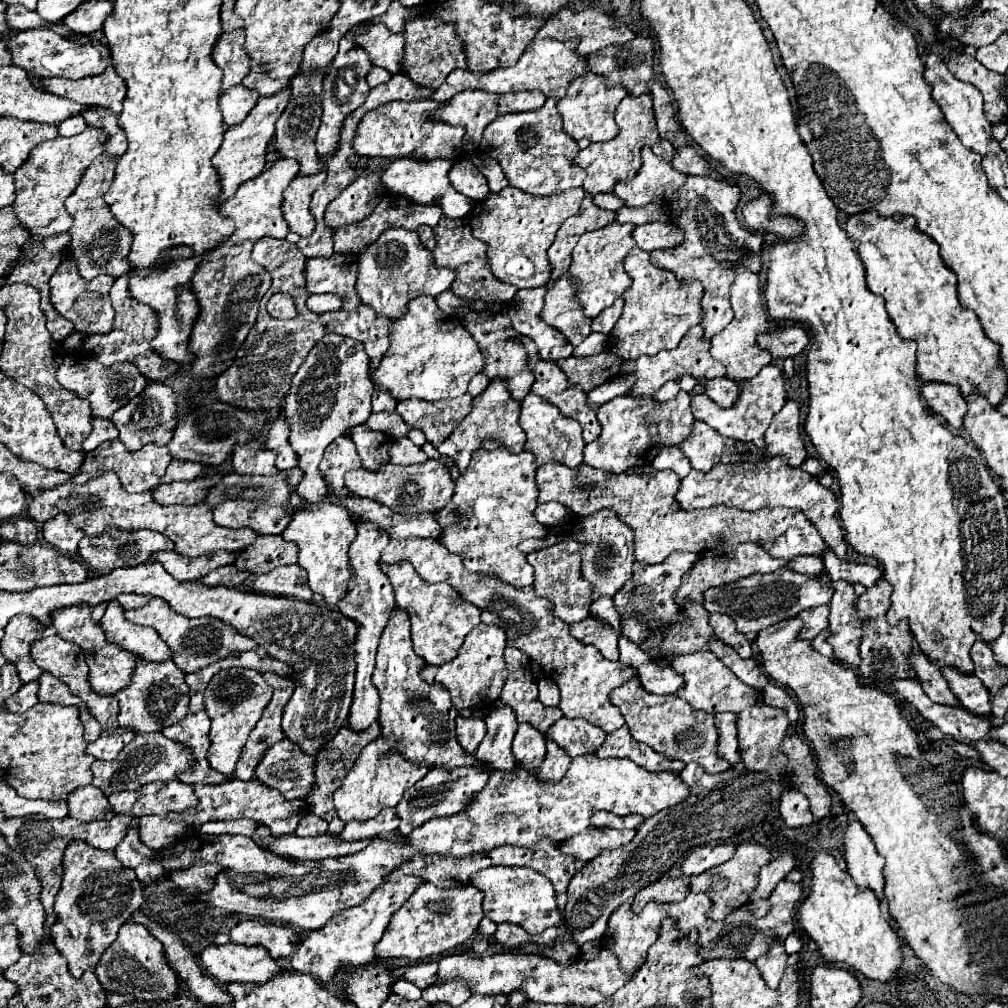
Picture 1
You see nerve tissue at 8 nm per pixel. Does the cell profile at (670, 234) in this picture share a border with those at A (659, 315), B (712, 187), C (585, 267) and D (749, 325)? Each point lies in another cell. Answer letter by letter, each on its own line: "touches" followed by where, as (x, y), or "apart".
A: touches (643, 249)
B: touches (675, 246)
C: touches (633, 237)
D: apart

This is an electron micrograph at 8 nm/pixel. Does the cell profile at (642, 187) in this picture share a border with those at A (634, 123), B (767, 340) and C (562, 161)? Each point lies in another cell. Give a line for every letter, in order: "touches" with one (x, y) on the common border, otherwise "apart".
A: touches (637, 172)
B: apart
C: apart

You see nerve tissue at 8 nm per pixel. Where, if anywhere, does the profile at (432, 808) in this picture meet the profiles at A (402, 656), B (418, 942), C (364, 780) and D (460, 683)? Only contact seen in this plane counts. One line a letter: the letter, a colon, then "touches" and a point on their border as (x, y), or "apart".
A: touches (459, 766)
B: apart
C: touches (411, 786)
D: apart

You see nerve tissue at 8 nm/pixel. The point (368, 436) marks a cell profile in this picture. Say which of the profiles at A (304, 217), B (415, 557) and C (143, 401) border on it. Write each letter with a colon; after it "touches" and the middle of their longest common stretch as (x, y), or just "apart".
A: apart
B: apart
C: apart

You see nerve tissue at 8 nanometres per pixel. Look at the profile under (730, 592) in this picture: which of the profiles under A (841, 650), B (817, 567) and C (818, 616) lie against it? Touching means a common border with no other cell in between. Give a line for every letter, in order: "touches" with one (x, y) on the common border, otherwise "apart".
A: touches (833, 593)
B: touches (802, 573)
C: touches (812, 607)

